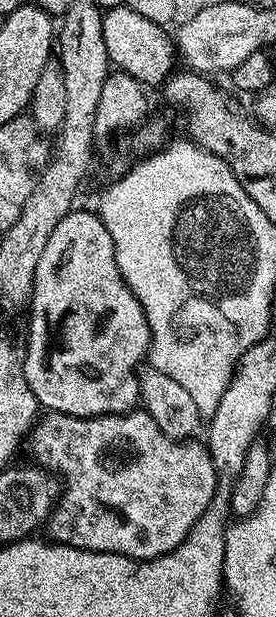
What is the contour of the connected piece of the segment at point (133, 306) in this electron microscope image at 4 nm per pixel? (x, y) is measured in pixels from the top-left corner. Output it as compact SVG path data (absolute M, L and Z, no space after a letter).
M74 208L69 213L61 215L59 224L55 224L55 232L51 232L51 237L43 248L43 256L39 256L39 265L36 266L33 277L33 299L27 307L28 314L29 343L24 343L23 346L25 379L35 396L38 407L54 414L66 414L76 418L98 418L104 414L127 414L138 405L138 370L146 361L149 352L149 325L139 300L133 295L131 288L119 272L119 264L115 260L115 244L111 240L111 232L107 232L103 224L100 213L93 211L92 214L89 210Z

